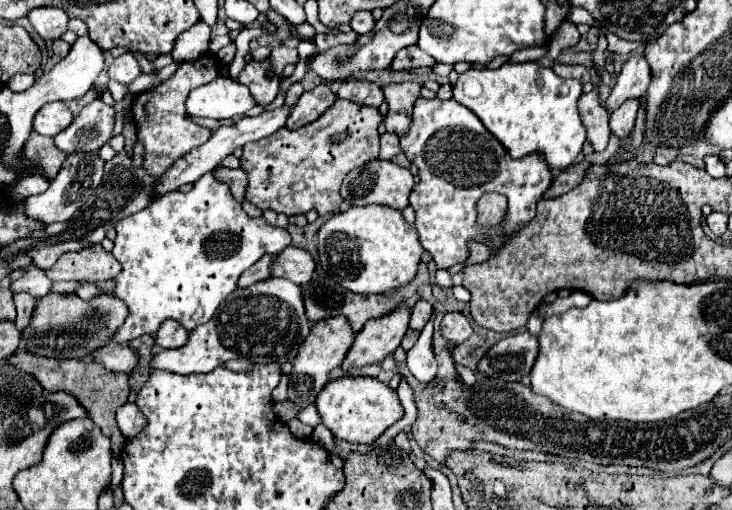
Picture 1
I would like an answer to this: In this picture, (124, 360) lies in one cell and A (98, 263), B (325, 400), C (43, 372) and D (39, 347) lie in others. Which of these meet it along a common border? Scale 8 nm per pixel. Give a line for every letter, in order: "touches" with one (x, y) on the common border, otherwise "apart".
A: apart
B: apart
C: touches (107, 368)
D: touches (101, 348)

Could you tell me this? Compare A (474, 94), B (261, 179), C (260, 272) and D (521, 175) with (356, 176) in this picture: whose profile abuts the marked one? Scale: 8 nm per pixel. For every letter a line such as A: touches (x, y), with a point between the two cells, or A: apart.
A: apart
B: touches (349, 172)
C: apart
D: touches (409, 193)

